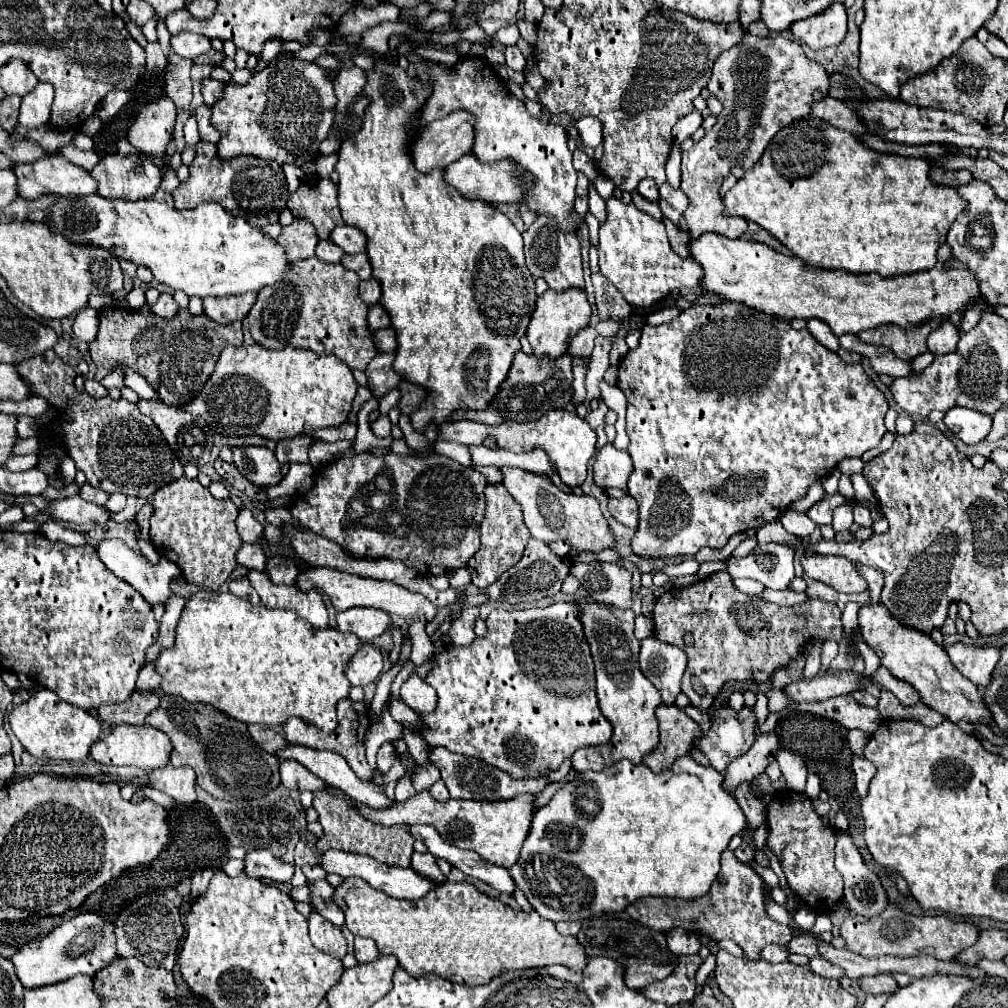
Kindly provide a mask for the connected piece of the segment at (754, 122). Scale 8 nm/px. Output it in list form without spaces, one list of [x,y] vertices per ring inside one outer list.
[[[745,33],[737,47],[723,51],[715,59],[707,89],[723,103],[723,111],[713,129],[689,151],[683,151],[681,161],[681,189],[689,197],[689,207],[683,217],[685,223],[689,217],[689,229],[697,229],[689,231],[693,239],[707,231],[727,235],[729,239],[745,233],[748,222],[726,215],[719,197],[719,187],[733,169],[731,165],[737,165],[737,159],[759,159],[775,133],[791,121],[807,117],[811,103],[825,97],[827,87],[829,79],[825,69],[817,61],[811,61],[797,41],[781,35],[755,37]]]

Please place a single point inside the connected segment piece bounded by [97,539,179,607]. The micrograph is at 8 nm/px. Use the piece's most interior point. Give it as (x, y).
(152, 581)

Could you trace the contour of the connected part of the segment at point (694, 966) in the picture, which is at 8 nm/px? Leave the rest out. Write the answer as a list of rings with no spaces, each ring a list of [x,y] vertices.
[[[679,957],[679,965],[675,971],[661,983],[653,983],[645,989],[641,989],[643,995],[647,995],[653,1001],[663,1001],[669,1007],[681,1003],[681,1001],[693,1001],[695,997],[695,973],[701,965],[701,957]]]

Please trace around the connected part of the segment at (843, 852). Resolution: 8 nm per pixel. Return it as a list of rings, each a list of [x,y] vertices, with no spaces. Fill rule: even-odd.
[[[839,833],[835,853],[835,867],[845,881],[843,899],[849,911],[863,919],[875,919],[881,915],[889,905],[887,891],[881,885],[879,877],[863,863],[863,857],[851,837]]]

